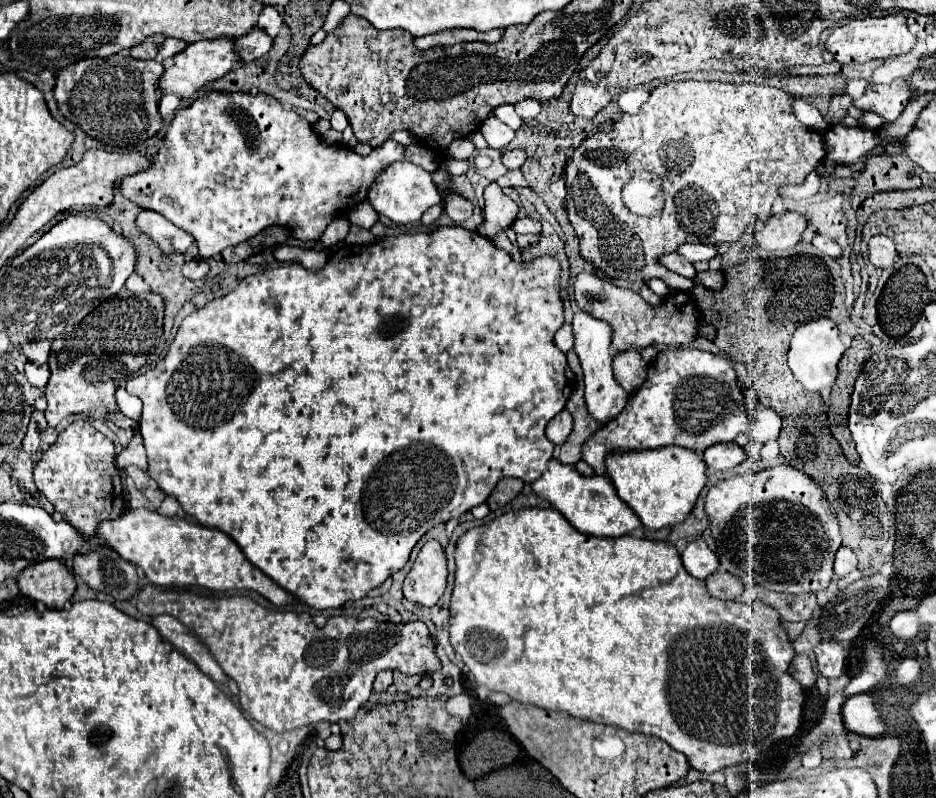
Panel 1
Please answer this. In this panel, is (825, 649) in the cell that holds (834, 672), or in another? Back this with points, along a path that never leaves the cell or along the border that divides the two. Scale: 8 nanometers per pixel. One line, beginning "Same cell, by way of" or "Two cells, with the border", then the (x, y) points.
Same cell, by way of (839, 664)

